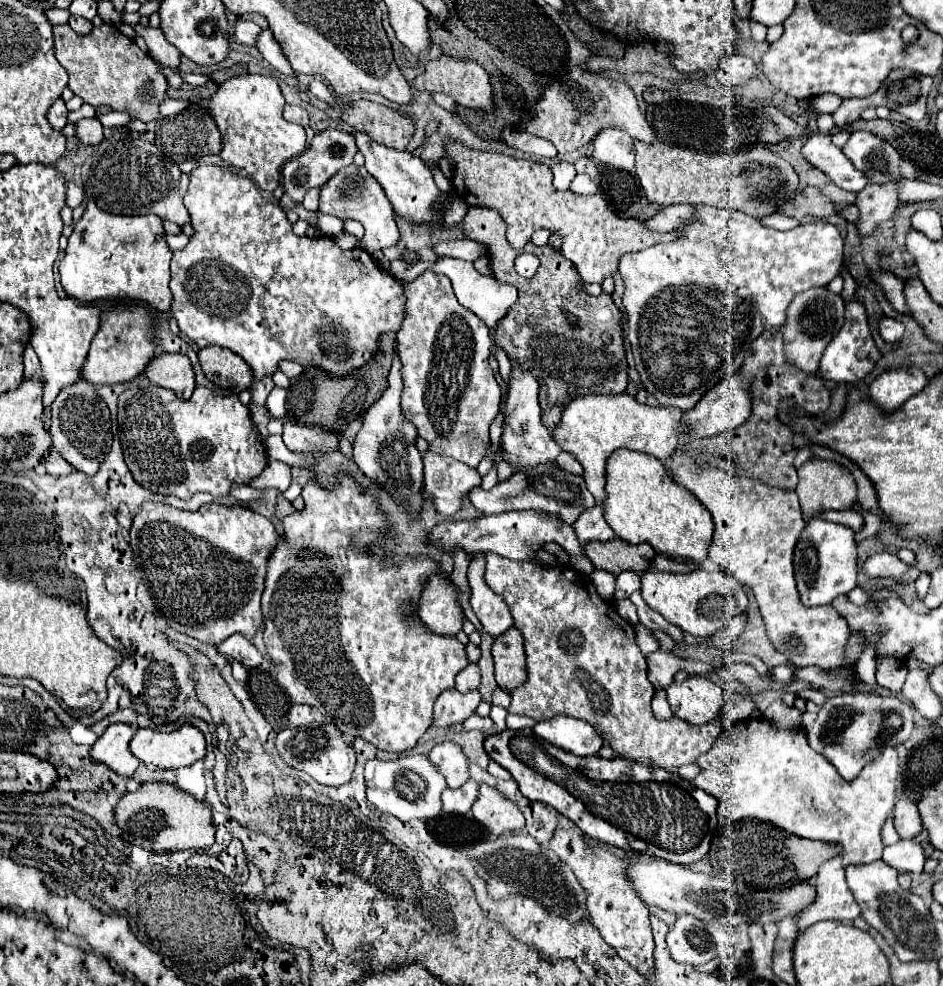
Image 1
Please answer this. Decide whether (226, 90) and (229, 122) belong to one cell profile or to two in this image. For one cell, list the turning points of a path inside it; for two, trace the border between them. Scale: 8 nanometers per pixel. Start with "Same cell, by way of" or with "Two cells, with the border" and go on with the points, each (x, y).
Same cell, by way of (231, 120)

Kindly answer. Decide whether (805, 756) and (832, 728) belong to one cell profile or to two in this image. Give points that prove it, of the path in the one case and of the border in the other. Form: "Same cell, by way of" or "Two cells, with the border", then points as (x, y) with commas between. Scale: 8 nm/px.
Two cells, with the border (803, 727), (809, 745), (819, 755), (825, 757), (846, 782), (854, 781), (861, 774), (863, 767), (867, 763), (873, 762), (879, 757)

